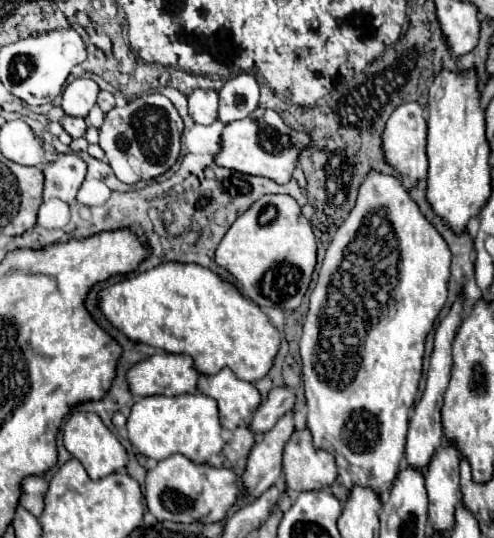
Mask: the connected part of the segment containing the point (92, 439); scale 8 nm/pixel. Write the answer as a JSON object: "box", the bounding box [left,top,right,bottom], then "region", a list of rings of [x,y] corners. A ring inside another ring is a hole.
{"box":[63,413,129,481],"region":[[[73,413],[63,429],[63,443],[67,447],[67,451],[79,459],[85,467],[85,471],[89,473],[89,477],[93,481],[107,477],[119,469],[123,469],[129,463],[129,455],[125,451],[125,447],[119,443],[119,439],[105,427],[105,423],[101,421],[101,417],[97,413]]]}

